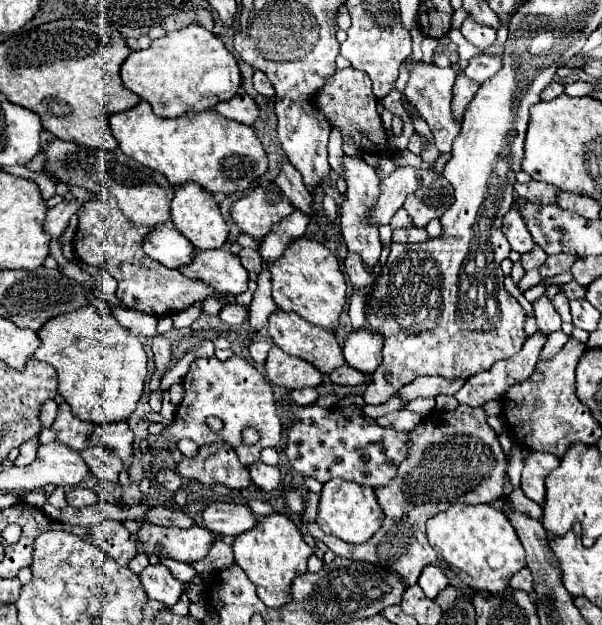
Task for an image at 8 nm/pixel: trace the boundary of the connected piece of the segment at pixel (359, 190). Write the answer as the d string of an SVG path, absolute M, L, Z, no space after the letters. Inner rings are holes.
M344 155L344 179L348 183L348 191L346 191L346 199L339 208L340 227L342 237L348 245L348 251L358 253L364 261L364 265L376 265L380 259L380 235L378 235L378 227L366 223L365 219L376 197L378 197L378 189L380 189L380 177L376 175L374 167L370 167L368 163L364 163L360 157L346 157Z

